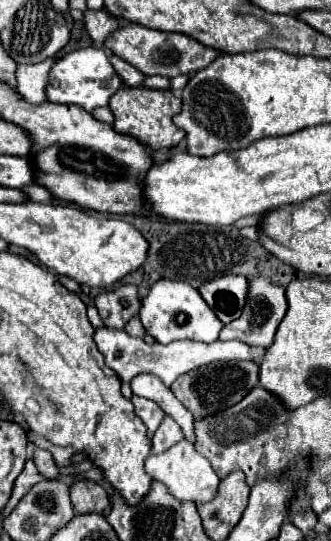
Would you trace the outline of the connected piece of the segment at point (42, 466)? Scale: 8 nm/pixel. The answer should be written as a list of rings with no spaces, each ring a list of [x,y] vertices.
[[[36,448],[34,450],[34,456],[32,456],[38,472],[44,476],[44,478],[56,478],[58,476],[58,468],[52,460],[52,454],[48,450],[42,450],[42,448]]]

